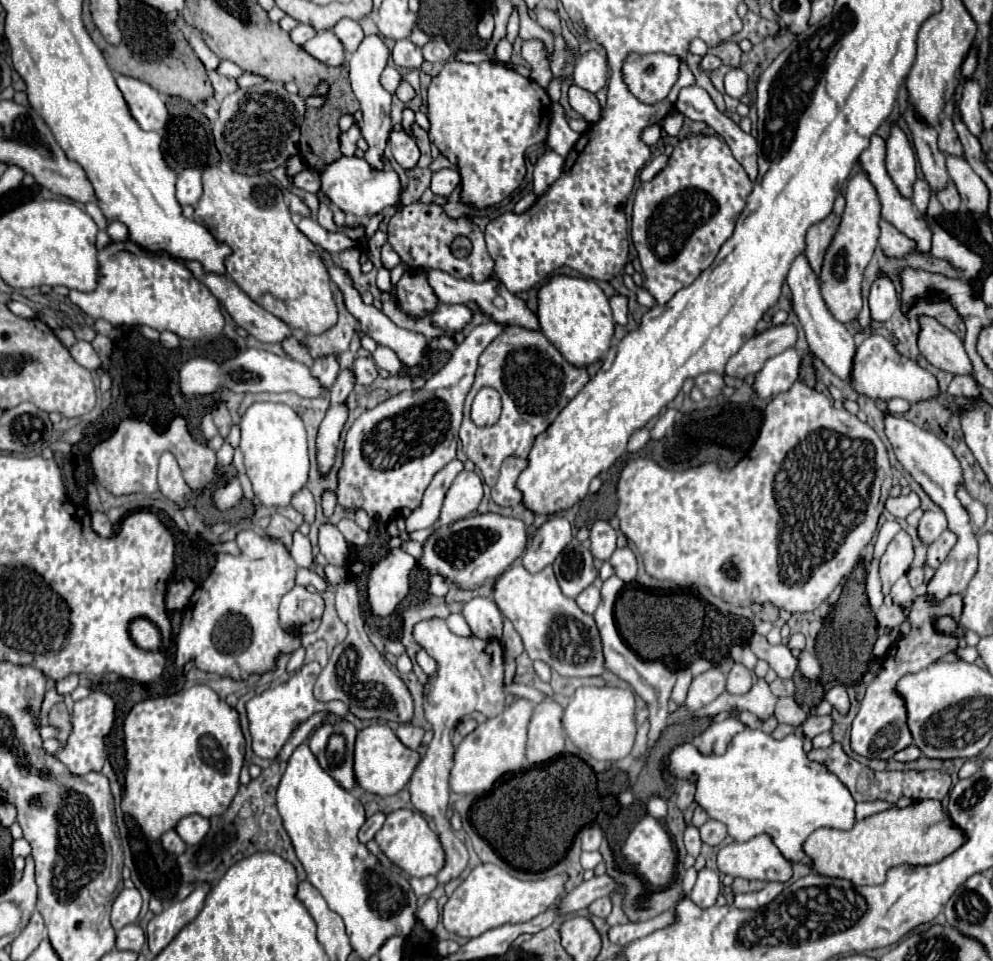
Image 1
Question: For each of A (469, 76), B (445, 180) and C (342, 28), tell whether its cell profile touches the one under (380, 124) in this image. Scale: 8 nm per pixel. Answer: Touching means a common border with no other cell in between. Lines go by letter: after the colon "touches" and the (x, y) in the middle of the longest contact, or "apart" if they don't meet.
A: apart
B: apart
C: touches (358, 45)

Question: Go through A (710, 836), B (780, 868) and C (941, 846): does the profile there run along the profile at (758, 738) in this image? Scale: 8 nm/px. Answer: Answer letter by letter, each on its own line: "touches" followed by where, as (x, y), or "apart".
A: touches (723, 823)
B: touches (771, 839)
C: touches (821, 828)

